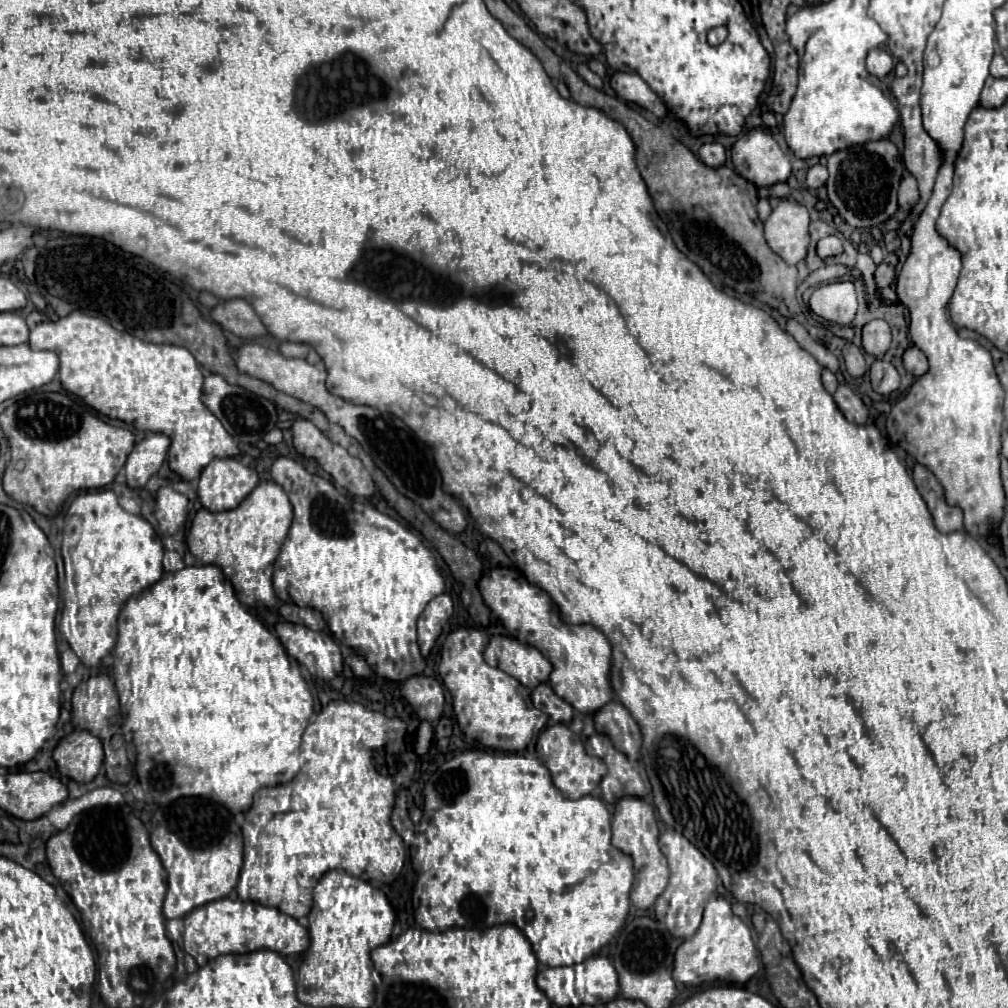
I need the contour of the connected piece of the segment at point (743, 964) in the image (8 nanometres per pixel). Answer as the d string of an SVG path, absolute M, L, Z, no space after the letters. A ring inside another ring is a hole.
M723 896L712 898L704 908L704 918L698 932L678 946L672 970L676 982L692 986L707 981L710 984L715 981L746 984L760 970L760 958L752 940L752 932L744 920L732 912L730 901L726 899Z

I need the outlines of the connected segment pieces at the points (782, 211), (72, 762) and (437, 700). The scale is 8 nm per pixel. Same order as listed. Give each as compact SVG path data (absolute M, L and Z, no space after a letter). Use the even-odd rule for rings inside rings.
M780 200L764 222L768 246L788 264L798 264L808 254L810 216L802 204Z
M74 730L54 750L58 772L76 782L90 782L104 760L102 742L86 730Z
M428 676L408 678L402 686L402 696L422 720L434 722L442 717L445 703L444 690L436 678Z

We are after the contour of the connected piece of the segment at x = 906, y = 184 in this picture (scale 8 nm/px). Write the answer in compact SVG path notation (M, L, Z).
M906 174L900 182L900 188L898 188L898 204L900 204L900 210L904 212L910 212L912 206L918 202L920 194L918 194L918 184L916 184L916 178L912 174Z

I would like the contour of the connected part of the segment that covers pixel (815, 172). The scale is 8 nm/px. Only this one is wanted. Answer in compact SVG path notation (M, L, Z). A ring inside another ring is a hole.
M816 164L816 166L812 166L812 168L808 170L806 184L808 184L808 188L816 190L816 188L820 188L820 186L826 184L826 178L828 178L828 170L826 170L822 164Z

